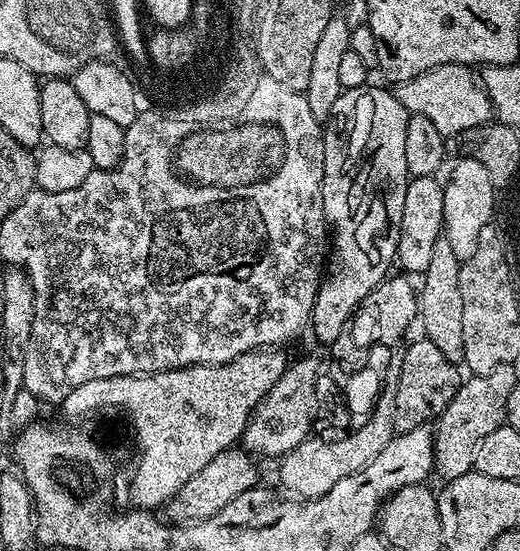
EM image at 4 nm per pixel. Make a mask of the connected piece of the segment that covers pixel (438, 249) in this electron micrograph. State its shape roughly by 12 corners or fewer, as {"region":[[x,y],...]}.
{"region":[[446,236],[421,274],[425,340],[464,362],[460,267]]}

